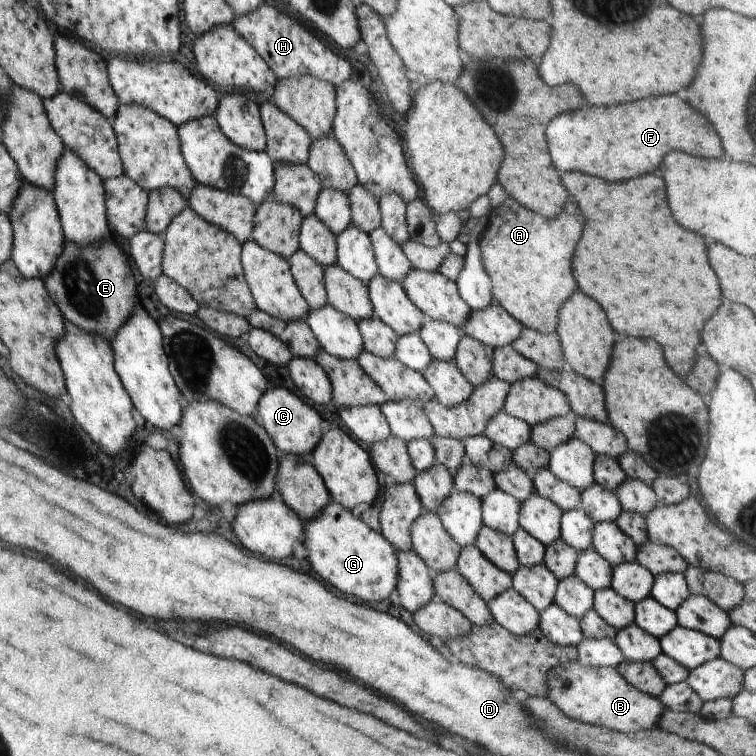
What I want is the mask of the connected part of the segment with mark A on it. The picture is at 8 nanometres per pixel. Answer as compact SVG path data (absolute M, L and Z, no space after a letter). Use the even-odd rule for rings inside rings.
M512 198L492 208L488 218L489 225L479 245L493 284L494 301L522 326L542 334L556 333L560 307L578 288L572 276L572 254L580 240L584 218L562 212L555 219L549 219Z

